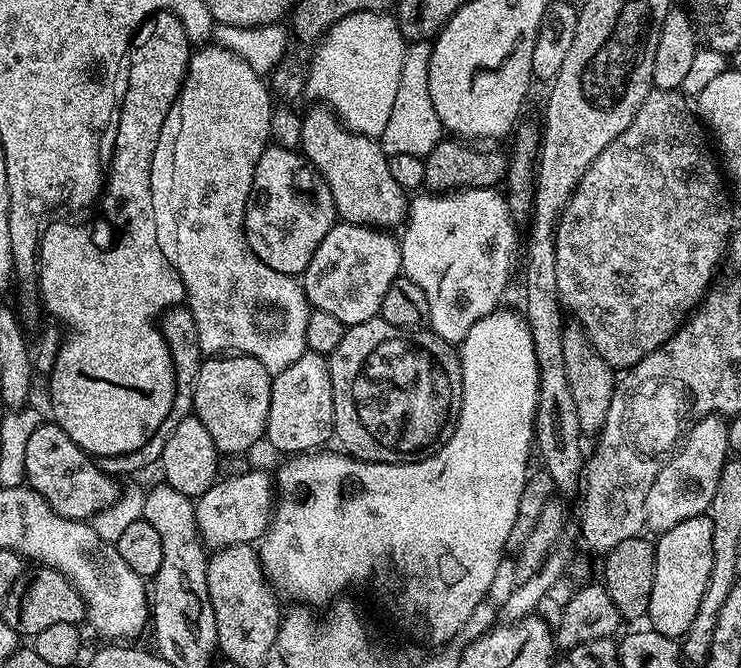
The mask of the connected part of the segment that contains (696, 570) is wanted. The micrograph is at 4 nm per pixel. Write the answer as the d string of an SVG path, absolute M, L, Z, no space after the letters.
M708 515L686 518L670 530L659 533L656 545L654 590L648 603L647 623L658 634L682 638L698 614L706 582L710 582L710 566L714 558L714 530Z

